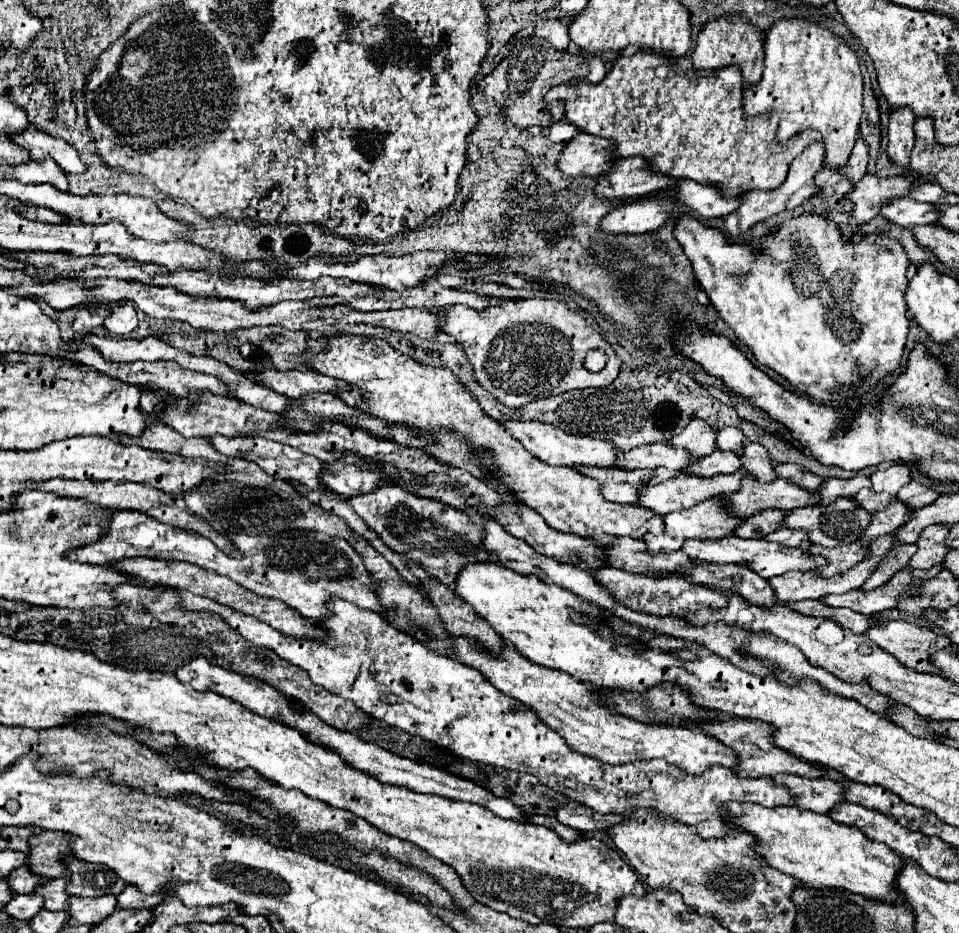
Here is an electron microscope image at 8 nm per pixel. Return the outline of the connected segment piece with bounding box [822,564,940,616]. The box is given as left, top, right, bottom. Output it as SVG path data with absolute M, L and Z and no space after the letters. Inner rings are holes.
M940 564L930 570L912 570L910 566L906 566L902 572L896 572L892 576L892 580L888 580L886 584L882 584L870 592L850 590L840 596L826 596L826 598L822 598L822 602L830 604L830 606L846 606L850 610L856 610L856 612L868 614L868 616L876 614L876 612L884 612L884 610L894 610L902 592L912 584L912 576L924 580L924 578L934 578L938 572L940 572Z

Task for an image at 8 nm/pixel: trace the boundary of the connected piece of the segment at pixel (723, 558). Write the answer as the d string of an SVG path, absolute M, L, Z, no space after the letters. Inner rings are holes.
M726 536L722 540L686 540L686 544L682 546L682 552L690 556L690 560L694 562L722 562L722 564L740 564L740 562L748 562L750 570L754 570L756 574L760 574L762 578L772 578L778 574L786 574L792 570L802 570L808 572L816 566L824 564L822 556L810 556L798 548L782 548L776 542L768 542L768 540L746 540L746 538L738 538L738 536Z

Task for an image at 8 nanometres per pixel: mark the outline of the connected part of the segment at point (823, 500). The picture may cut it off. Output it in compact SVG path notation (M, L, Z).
M856 476L850 480L840 480L840 478L824 480L822 488L818 488L818 504L830 504L836 498L850 498L868 484L870 484L868 476Z

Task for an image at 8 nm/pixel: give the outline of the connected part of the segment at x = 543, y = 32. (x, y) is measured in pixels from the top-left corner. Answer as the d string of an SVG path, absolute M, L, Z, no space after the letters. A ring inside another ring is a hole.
M558 18L538 22L536 24L536 36L548 40L554 48L558 48L558 52L564 52L568 48L568 44L570 44L568 24L562 22L562 20L558 20Z

